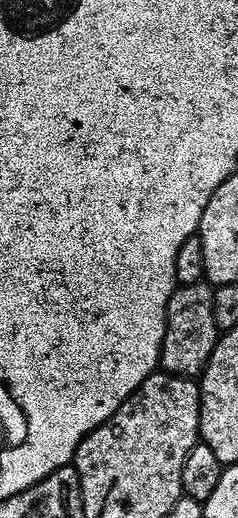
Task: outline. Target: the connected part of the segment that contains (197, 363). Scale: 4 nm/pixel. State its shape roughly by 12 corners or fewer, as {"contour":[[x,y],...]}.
{"contour":[[178,285],[166,304],[160,365],[197,378],[220,331],[213,288]]}

